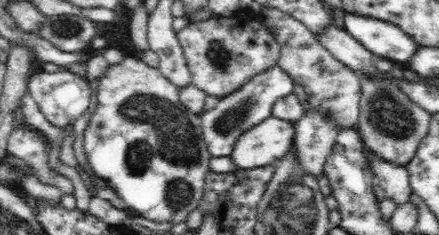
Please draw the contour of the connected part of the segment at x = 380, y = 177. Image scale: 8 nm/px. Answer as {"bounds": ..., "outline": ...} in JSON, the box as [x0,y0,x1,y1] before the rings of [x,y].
{"bounds":[365,148,412,205],"outline":[[[367,148],[365,151],[370,172],[374,174],[375,182],[385,191],[385,197],[395,201],[396,205],[409,201],[412,188],[406,167],[389,162]]]}

